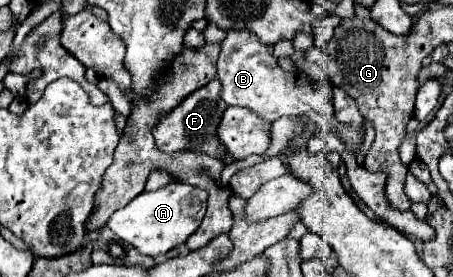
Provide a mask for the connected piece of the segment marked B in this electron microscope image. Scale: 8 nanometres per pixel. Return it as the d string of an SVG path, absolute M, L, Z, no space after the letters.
M248 29L226 31L226 39L222 41L222 51L218 57L216 79L220 79L222 83L222 99L228 105L246 107L254 111L256 115L270 119L272 123L284 115L302 115L306 119L312 119L316 125L326 127L332 133L336 133L344 143L352 147L354 153L360 149L362 141L358 137L358 131L354 127L346 127L336 121L334 105L332 105L332 91L316 89L314 85L310 85L310 81L302 73L284 71L278 65L272 49L260 43L260 39Z

